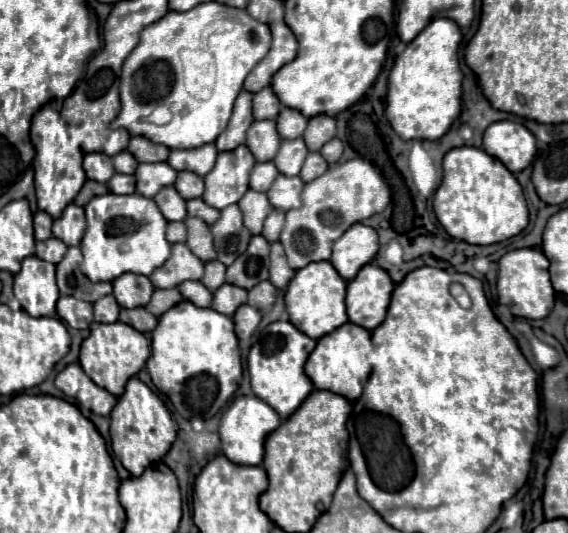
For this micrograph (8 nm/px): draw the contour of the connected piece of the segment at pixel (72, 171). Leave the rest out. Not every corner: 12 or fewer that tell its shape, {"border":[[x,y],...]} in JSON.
{"border":[[51,106],[31,122],[39,210],[57,218],[87,180]]}

